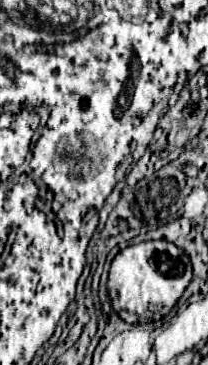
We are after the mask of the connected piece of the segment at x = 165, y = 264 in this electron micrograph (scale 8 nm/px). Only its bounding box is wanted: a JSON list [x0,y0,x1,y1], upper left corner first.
[109,241,191,323]

